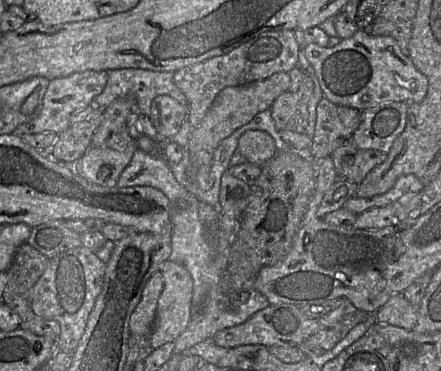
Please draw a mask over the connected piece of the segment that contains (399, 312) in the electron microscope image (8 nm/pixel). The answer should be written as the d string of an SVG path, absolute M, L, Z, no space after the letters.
M403 293L392 296L377 312L377 323L412 330L417 324L419 307L413 306Z

